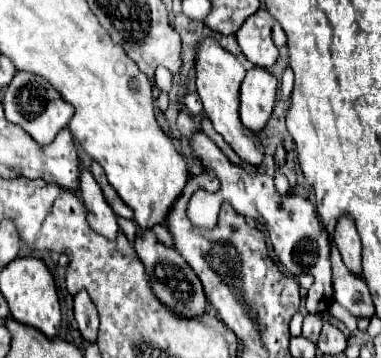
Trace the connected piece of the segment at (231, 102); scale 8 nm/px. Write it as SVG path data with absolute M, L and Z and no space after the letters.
M205 38L197 48L197 94L201 96L203 110L207 112L209 120L213 122L213 128L223 136L223 140L231 146L231 150L239 156L241 162L259 168L263 162L265 148L255 132L245 128L239 118L239 86L245 78L245 68L239 64L239 60L225 52L217 40Z

